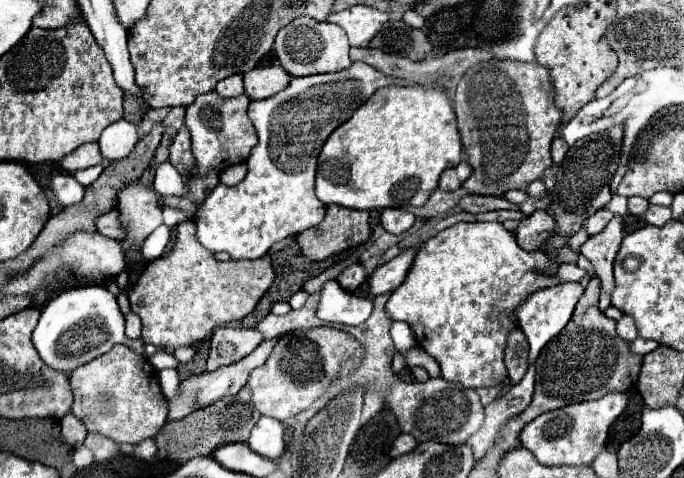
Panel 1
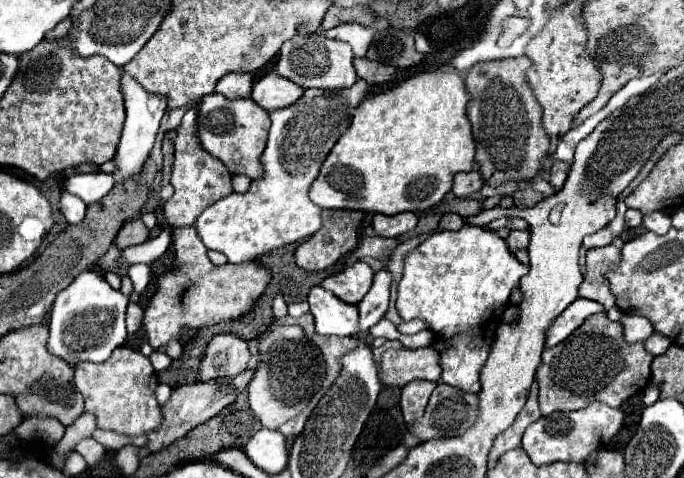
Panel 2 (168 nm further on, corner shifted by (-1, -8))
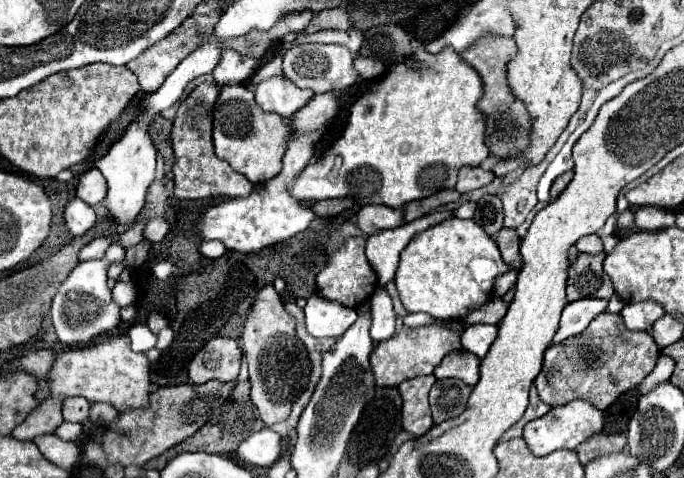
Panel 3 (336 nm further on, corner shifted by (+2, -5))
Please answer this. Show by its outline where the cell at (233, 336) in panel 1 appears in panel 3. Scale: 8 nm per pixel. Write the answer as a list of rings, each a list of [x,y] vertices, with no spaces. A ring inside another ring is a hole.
[[[216,337],[210,339],[190,361],[188,375],[194,385],[208,383],[212,379],[232,383],[240,371],[240,347],[234,339]]]

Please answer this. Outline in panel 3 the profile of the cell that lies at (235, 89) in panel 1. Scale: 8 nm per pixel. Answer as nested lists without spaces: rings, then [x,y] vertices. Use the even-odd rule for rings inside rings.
[[[224,51],[222,61],[216,67],[214,79],[218,85],[228,83],[246,83],[256,71],[256,59],[240,55],[236,51]]]

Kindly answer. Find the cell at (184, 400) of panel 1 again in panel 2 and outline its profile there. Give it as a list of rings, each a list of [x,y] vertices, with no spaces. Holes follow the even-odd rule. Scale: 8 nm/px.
[[[247,368],[245,372],[241,372],[241,374],[233,376],[233,378],[215,378],[215,380],[209,380],[209,382],[193,382],[193,384],[185,384],[185,386],[175,388],[171,398],[169,398],[169,402],[161,408],[163,410],[163,424],[161,424],[161,428],[147,434],[147,438],[149,438],[147,448],[151,452],[157,452],[157,450],[169,446],[171,442],[175,442],[177,438],[183,438],[195,426],[199,426],[205,420],[209,420],[215,414],[219,414],[225,406],[235,402],[235,398],[247,388],[247,384],[251,382],[253,374],[255,374],[255,370]]]

